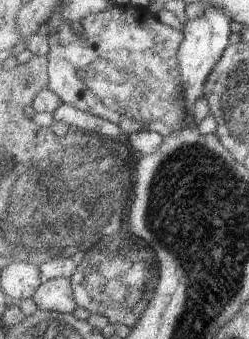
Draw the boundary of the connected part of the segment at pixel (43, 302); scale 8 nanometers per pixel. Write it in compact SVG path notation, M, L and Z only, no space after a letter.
M54 278L40 285L32 298L39 310L71 314L79 306L74 287L68 278Z

